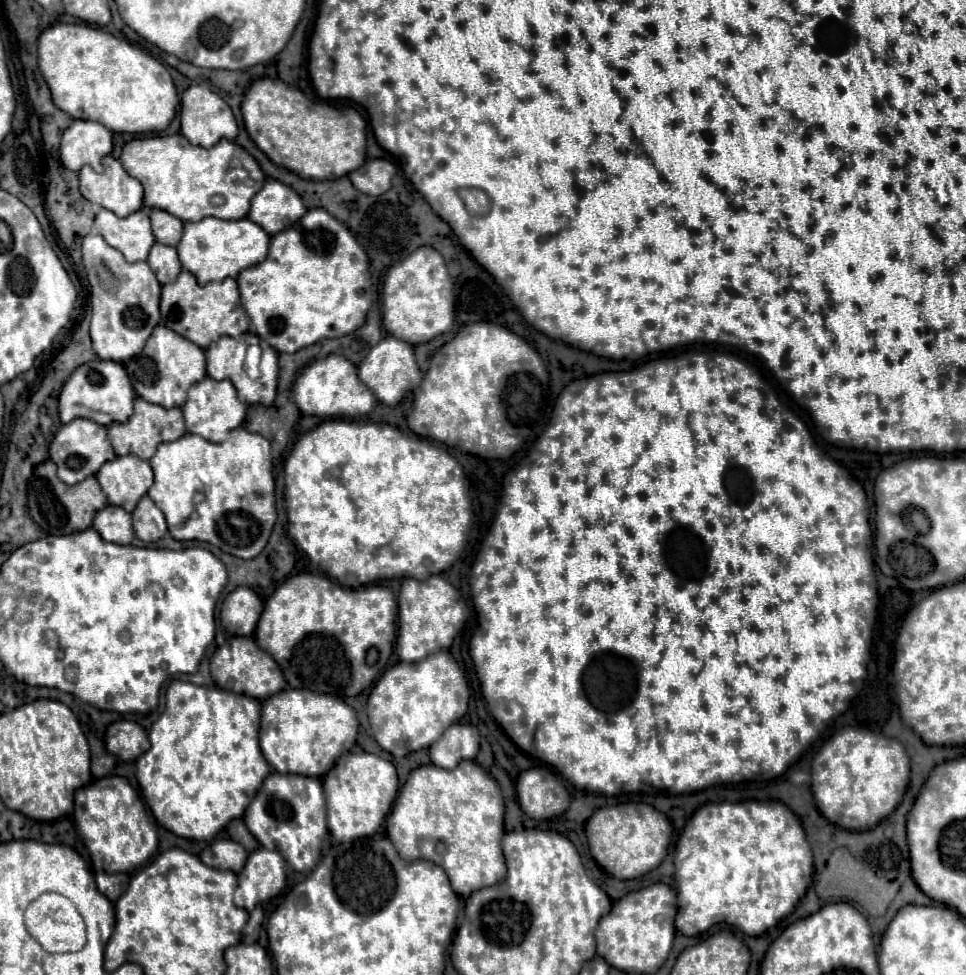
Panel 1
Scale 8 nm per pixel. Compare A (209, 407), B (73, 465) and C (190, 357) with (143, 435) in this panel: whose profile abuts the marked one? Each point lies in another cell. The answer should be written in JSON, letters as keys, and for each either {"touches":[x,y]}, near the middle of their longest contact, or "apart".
{"A":{"touches":[183,418]},"B":{"touches":[110,442]},"C":{"touches":[157,404]}}

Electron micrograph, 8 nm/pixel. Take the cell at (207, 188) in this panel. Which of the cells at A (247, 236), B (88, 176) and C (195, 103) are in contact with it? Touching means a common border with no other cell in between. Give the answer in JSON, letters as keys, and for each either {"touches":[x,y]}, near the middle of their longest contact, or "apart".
{"A":{"touches":[216,217]},"B":{"touches":[135,178]},"C":{"touches":[205,146]}}

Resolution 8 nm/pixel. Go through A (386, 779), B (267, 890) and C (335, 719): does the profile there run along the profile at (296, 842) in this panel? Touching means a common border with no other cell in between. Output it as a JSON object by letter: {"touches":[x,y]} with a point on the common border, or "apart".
{"A":{"touches":[325,806]},"B":{"touches":[277,852]},"C":{"touches":[296,774]}}

